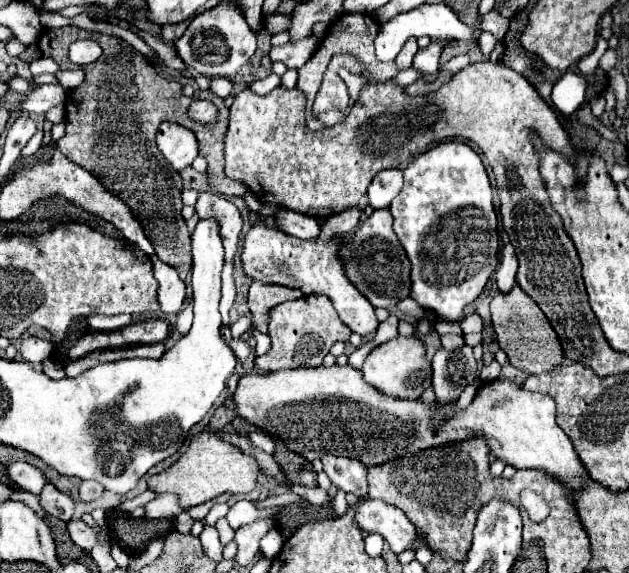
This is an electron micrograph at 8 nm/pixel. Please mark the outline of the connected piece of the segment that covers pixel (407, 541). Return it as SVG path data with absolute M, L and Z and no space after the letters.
M364 498L356 506L356 522L366 532L382 534L384 540L390 542L394 554L418 548L416 526L396 506Z

